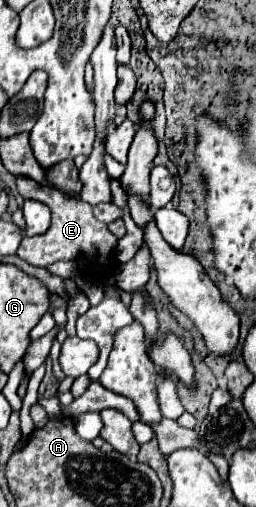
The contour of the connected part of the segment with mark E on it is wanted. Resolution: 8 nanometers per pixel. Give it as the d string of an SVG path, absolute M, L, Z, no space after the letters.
M19 175L17 177L17 191L25 197L25 199L35 199L45 203L51 209L51 227L47 229L45 235L37 235L37 237L23 237L17 255L21 259L25 259L31 265L37 267L47 267L55 261L77 261L81 255L87 259L87 267L83 269L89 279L101 283L103 279L107 279L109 275L113 275L117 271L117 259L115 259L115 247L117 247L117 237L107 229L105 223L97 221L91 213L91 205L83 203L81 199L67 195L63 191L51 189L51 187L43 187L41 183Z

